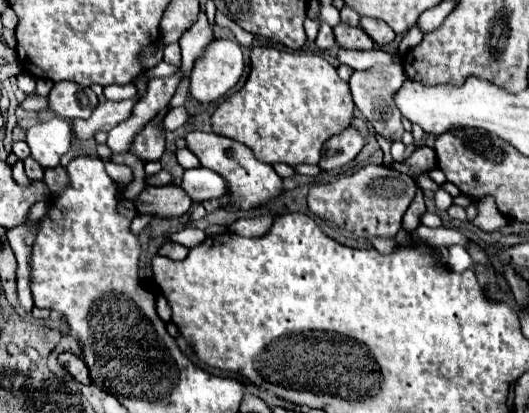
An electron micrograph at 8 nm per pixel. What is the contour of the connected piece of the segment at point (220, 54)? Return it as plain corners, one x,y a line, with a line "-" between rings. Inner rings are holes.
215,39
205,57
201,57
191,73
191,97
199,103
213,103
223,97
243,73
245,61
235,41

